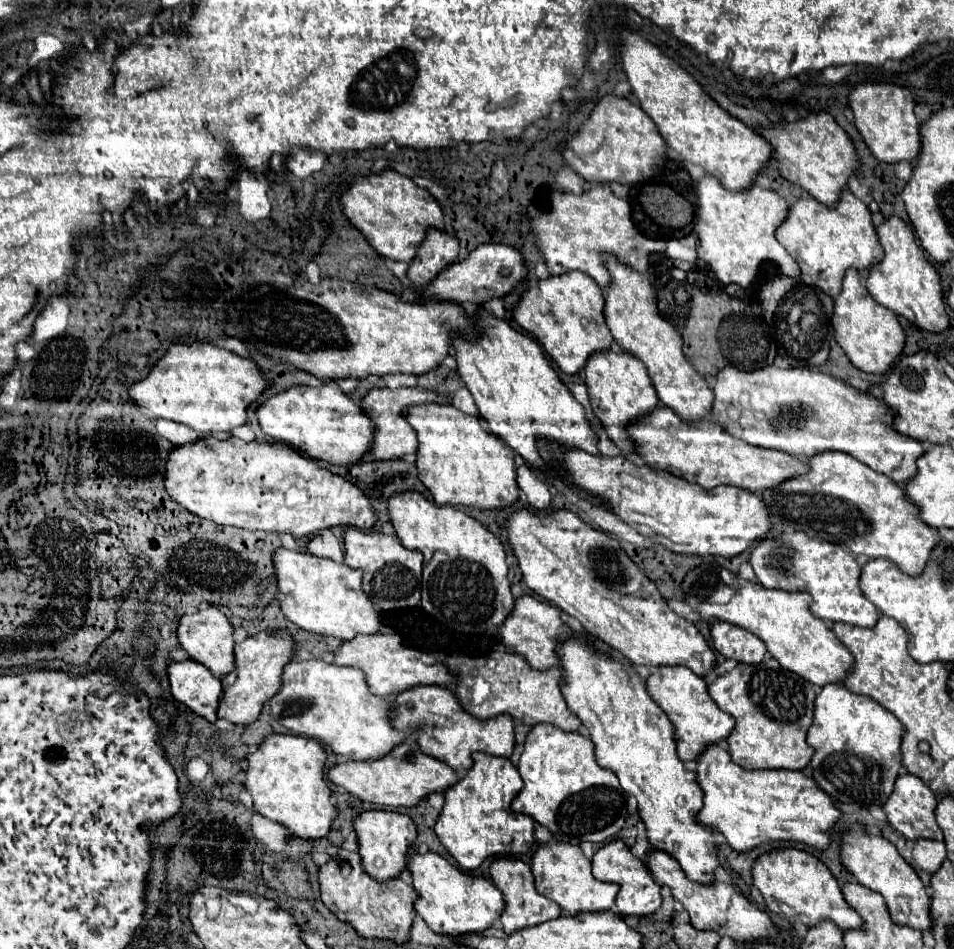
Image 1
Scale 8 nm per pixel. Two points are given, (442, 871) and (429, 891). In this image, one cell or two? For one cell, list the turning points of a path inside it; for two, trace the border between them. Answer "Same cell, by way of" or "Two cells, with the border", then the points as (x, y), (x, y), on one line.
Same cell, by way of (425, 884)

